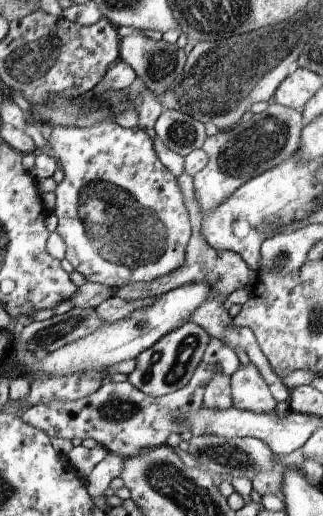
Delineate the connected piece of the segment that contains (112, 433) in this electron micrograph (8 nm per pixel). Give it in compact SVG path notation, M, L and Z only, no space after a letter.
M210 335L209 344L207 345L203 360L196 368L195 374L186 386L174 393L153 398L144 392L138 391L129 381L122 383L113 383L108 380L104 382L102 387L94 394L87 396L83 399L76 401L51 401L47 404L38 404L31 407L24 412L22 418L23 422L36 429L42 430L46 435L51 438L63 438L73 440L79 438L82 441L91 438L95 440L98 445L104 446L110 453L115 453L120 457L132 457L138 455L143 449L158 447L165 445L168 436L172 433L186 437L190 434L187 425L180 425L173 422L173 416L182 411L195 411L203 404L203 395L205 394L205 387L208 385L210 378L215 374L224 374L225 376L232 377L232 374L239 370L241 363L238 356L232 349L229 348L223 341Z

